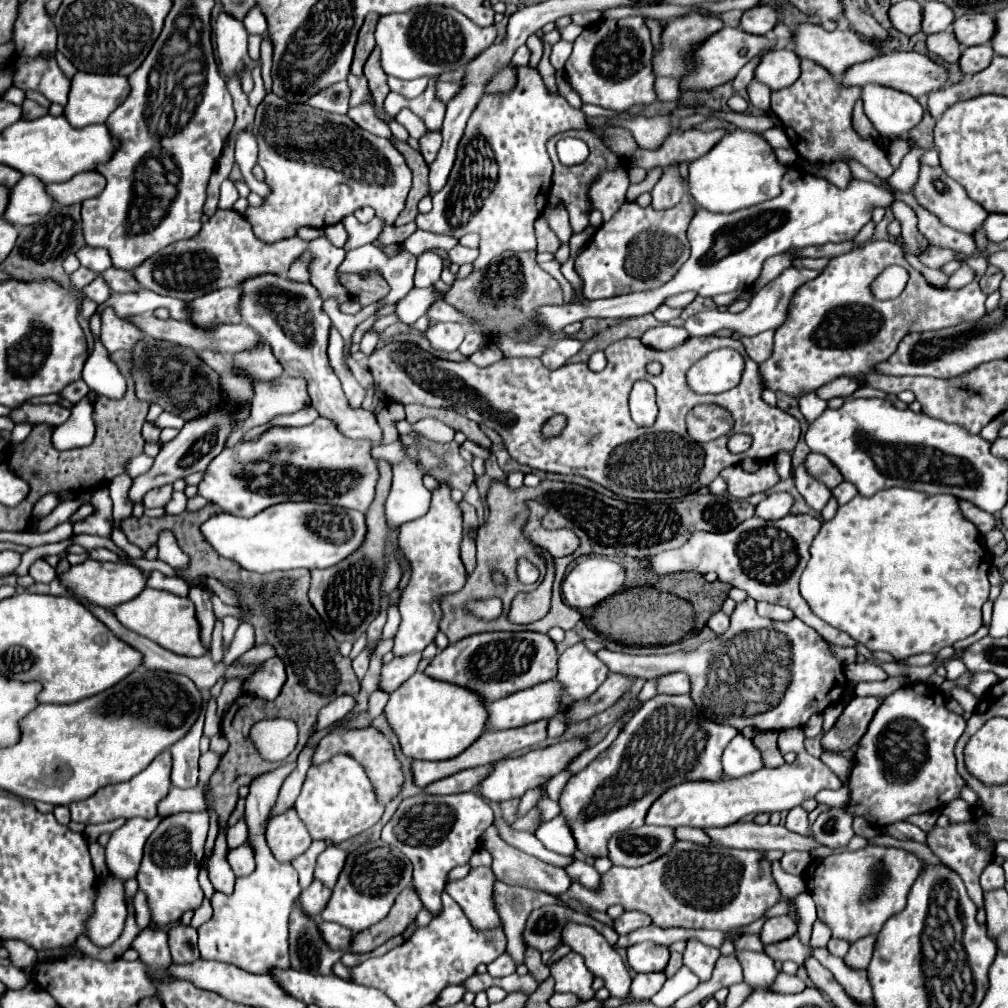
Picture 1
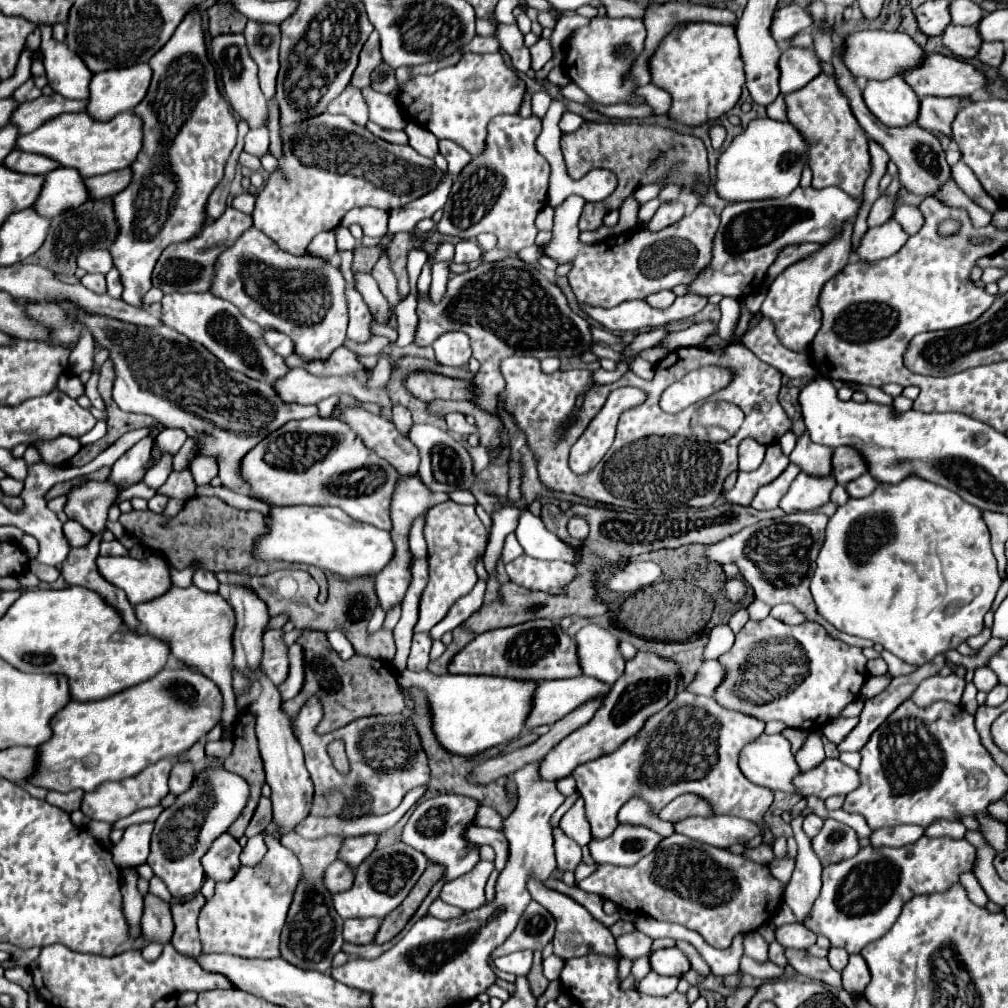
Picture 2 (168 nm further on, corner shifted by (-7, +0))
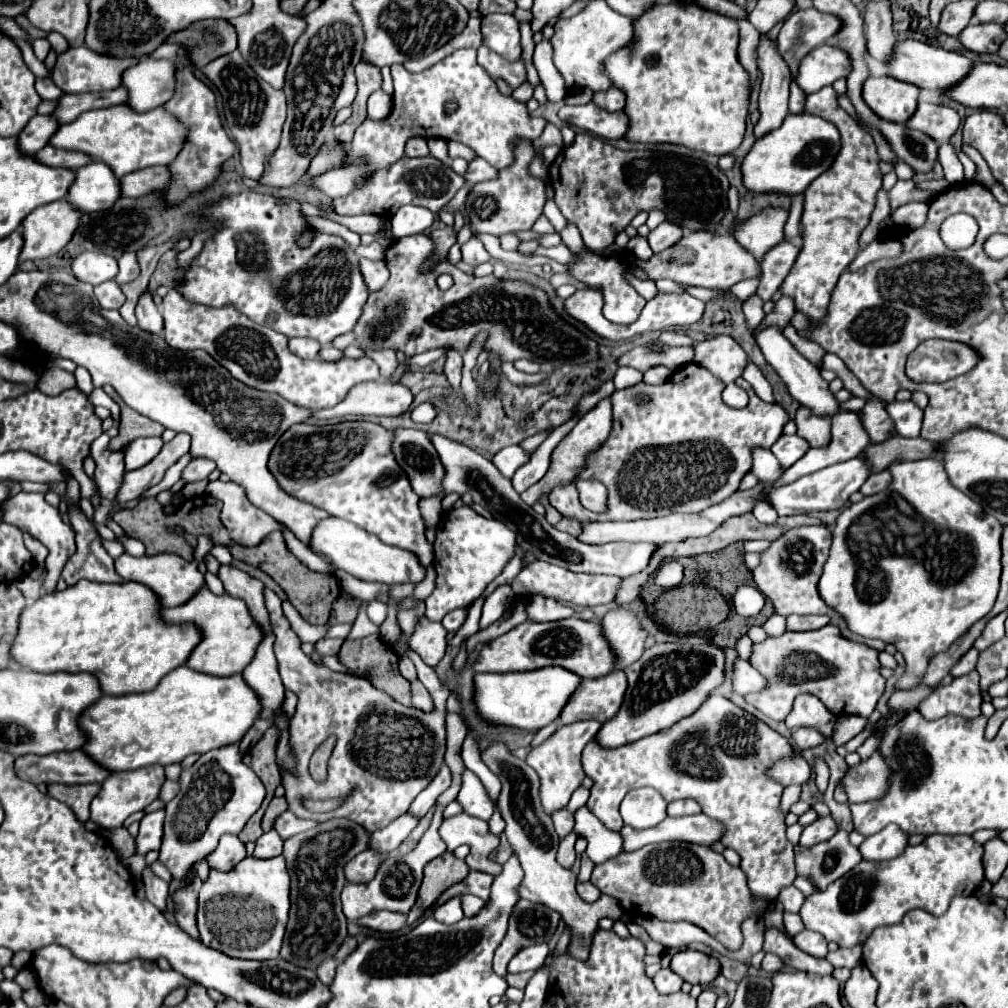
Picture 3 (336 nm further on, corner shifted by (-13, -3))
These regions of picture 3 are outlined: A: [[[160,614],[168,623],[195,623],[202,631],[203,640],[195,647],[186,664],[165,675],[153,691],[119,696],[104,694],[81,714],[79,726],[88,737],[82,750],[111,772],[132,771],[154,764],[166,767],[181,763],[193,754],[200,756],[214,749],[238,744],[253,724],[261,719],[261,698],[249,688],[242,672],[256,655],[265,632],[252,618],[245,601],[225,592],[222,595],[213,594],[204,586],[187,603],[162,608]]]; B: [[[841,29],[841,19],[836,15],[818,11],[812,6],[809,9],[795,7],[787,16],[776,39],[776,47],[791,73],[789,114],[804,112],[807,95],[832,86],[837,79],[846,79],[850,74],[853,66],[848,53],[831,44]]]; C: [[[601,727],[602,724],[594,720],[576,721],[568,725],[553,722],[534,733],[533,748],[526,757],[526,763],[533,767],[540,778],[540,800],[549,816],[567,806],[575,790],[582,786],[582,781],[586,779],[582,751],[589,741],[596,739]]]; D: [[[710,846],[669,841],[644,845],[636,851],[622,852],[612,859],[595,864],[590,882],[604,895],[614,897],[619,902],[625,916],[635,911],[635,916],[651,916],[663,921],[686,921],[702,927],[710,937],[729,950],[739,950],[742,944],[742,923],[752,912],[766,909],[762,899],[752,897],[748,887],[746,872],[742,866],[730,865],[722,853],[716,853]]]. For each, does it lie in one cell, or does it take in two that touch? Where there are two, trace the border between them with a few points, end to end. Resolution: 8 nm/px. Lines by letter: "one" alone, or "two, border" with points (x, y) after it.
A: two, border (185, 664), (199, 672), (215, 674), (217, 676), (241, 673)
B: two, border (830, 43), (824, 43), (815, 47), (797, 67), (795, 81), (807, 94)
C: two, border (559, 723), (557, 728), (547, 738), (539, 744), (533, 745)
D: one

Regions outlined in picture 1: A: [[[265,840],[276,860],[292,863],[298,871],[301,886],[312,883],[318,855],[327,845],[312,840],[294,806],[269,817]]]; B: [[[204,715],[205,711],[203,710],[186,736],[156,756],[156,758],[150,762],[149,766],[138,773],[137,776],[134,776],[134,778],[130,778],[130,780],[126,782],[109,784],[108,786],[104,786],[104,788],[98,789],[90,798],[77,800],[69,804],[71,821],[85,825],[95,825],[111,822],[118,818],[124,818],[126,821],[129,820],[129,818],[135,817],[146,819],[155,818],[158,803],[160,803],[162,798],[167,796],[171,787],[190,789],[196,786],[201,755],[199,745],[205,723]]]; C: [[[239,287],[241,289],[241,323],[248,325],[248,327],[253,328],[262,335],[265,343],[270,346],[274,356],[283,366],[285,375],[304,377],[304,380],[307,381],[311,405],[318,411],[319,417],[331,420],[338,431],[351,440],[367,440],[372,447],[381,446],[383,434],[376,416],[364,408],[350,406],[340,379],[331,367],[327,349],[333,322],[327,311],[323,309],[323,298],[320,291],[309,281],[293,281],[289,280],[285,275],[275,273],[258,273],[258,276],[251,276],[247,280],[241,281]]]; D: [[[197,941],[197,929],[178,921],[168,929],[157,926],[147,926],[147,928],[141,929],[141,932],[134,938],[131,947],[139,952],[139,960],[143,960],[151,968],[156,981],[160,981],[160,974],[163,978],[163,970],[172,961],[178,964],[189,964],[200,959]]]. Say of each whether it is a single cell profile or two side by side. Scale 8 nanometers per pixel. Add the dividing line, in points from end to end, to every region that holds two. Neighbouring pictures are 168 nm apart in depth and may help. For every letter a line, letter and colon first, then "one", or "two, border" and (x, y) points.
A: two, border (313, 841), (303, 852), (290, 861)
B: two, border (169, 749), (171, 768), (168, 778), (172, 786)
C: one
D: two, border (167, 929), (167, 943), (172, 960)

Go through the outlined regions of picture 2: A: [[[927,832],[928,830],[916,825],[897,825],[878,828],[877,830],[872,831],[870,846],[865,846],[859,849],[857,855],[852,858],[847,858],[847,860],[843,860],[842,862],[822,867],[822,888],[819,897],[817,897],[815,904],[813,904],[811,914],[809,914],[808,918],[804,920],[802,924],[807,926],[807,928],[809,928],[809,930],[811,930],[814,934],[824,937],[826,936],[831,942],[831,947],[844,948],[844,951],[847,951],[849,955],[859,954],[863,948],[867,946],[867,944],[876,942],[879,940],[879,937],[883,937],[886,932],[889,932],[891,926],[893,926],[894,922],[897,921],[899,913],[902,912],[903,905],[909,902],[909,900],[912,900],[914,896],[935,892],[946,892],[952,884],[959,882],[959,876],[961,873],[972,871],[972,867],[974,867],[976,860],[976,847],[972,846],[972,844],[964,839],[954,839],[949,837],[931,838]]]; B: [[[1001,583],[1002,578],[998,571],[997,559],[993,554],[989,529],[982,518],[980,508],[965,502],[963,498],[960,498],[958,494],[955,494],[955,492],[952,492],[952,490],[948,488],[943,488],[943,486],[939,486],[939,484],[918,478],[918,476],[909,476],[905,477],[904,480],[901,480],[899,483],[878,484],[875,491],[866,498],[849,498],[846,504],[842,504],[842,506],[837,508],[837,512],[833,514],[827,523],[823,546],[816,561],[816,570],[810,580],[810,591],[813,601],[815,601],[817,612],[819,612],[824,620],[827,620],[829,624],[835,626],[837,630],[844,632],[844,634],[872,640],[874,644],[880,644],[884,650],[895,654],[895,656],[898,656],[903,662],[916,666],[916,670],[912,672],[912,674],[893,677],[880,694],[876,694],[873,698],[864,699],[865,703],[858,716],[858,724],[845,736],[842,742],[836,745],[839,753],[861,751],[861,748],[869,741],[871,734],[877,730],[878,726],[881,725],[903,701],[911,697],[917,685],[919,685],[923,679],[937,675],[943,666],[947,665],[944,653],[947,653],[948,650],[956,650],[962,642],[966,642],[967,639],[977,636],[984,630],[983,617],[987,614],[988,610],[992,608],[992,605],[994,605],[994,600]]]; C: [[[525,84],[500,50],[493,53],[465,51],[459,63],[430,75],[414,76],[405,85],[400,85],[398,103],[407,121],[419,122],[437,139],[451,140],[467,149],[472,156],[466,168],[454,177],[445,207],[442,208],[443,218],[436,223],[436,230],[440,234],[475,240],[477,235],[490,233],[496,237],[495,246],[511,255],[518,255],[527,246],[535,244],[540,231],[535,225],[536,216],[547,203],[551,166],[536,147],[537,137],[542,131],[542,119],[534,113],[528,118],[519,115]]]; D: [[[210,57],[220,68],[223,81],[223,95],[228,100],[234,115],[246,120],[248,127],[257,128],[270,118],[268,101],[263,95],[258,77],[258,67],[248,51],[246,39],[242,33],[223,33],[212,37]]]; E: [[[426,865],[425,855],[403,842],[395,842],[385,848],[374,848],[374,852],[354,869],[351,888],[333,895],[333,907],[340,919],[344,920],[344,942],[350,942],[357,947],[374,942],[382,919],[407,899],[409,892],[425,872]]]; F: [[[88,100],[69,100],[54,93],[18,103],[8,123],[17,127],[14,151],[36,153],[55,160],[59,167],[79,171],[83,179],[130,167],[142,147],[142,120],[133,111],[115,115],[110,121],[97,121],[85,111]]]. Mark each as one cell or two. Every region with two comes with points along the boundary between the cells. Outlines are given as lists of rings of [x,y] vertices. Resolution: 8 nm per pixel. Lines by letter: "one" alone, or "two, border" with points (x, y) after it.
A: two, border (926, 834), (923, 834), (912, 843), (898, 847), (876, 847), (871, 845)
B: two, border (943, 654), (939, 653), (929, 661), (916, 667)
C: two, border (518, 113), (496, 115), (485, 128), (485, 143), (482, 149), (472, 157)
D: one
E: two, border (381, 919), (370, 916), (352, 917), (344, 921)
F: two, border (83, 112), (70, 111), (57, 115), (32, 131), (18, 135)

